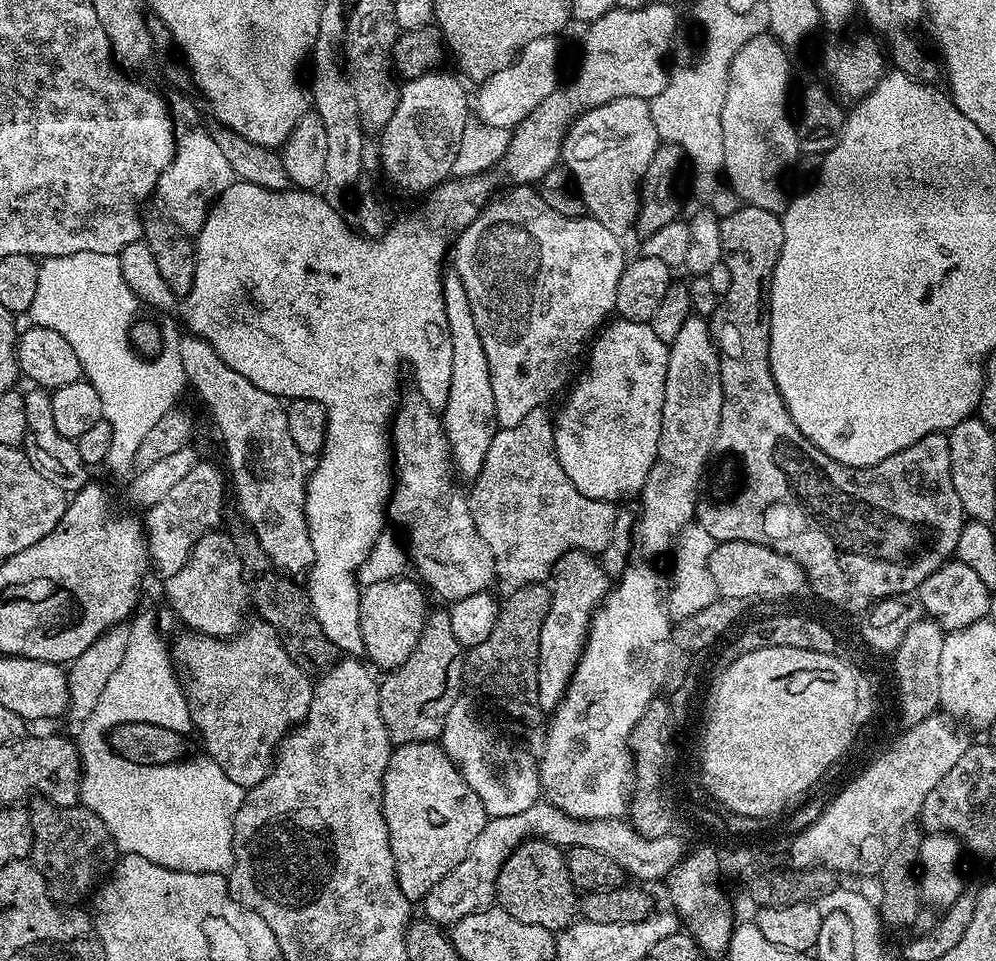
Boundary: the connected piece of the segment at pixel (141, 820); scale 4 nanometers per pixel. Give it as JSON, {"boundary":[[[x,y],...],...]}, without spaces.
{"boundary":[[[86,718],[79,728],[79,803],[98,814],[102,822],[106,822],[106,830],[110,830],[121,853],[138,854],[152,864],[179,872],[209,872],[219,876],[231,872],[232,864],[236,861],[232,849],[232,827],[244,801],[245,789],[240,788],[238,782],[230,782],[222,766],[218,766],[204,754],[199,754],[193,760],[179,760],[177,764],[142,766],[112,751],[107,737],[100,740],[100,728],[104,728],[104,724],[92,724],[92,720]]]}

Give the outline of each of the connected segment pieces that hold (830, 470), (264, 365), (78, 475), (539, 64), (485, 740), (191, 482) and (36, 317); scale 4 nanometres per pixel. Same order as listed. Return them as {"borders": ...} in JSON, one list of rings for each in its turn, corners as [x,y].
{"borders":[[[[750,204],[747,206],[741,206],[741,208],[739,208],[739,210],[737,210],[734,214],[723,217],[720,222],[720,233],[722,234],[722,262],[730,270],[730,290],[722,297],[719,303],[717,303],[716,312],[712,317],[710,317],[712,341],[716,344],[717,352],[720,353],[720,385],[722,386],[722,394],[724,395],[720,418],[720,432],[716,436],[716,442],[714,445],[715,451],[718,453],[718,459],[715,461],[714,466],[724,466],[723,462],[720,460],[730,460],[728,464],[740,464],[740,462],[744,462],[744,464],[740,464],[740,476],[736,476],[736,482],[750,482],[750,484],[752,484],[752,488],[748,488],[748,490],[732,490],[732,500],[728,500],[728,504],[722,504],[722,506],[720,506],[720,520],[724,520],[724,526],[706,526],[704,527],[706,534],[714,534],[714,541],[717,542],[722,540],[745,540],[746,542],[752,542],[752,538],[754,538],[755,544],[764,544],[764,536],[766,536],[766,532],[770,530],[770,538],[766,538],[766,542],[770,540],[770,548],[773,548],[778,554],[791,557],[792,561],[804,571],[807,587],[809,589],[813,588],[813,590],[816,591],[826,603],[833,604],[834,607],[841,608],[844,612],[861,611],[860,613],[863,613],[880,600],[885,600],[891,596],[907,596],[915,593],[917,589],[919,589],[921,582],[926,578],[930,578],[930,574],[934,574],[934,570],[938,570],[948,560],[953,559],[956,547],[958,546],[958,534],[962,534],[962,530],[964,529],[964,525],[966,523],[966,517],[964,511],[962,510],[962,502],[958,502],[958,494],[954,494],[954,486],[952,485],[952,479],[950,478],[950,450],[947,435],[945,435],[944,432],[932,432],[926,438],[922,438],[918,442],[914,442],[914,446],[906,446],[902,450],[898,450],[898,454],[894,454],[890,458],[886,458],[882,462],[878,462],[869,468],[847,468],[845,464],[834,462],[831,458],[829,458],[829,456],[822,454],[822,450],[818,450],[816,446],[809,443],[805,436],[800,433],[798,428],[794,426],[794,422],[786,410],[784,400],[780,396],[780,391],[774,382],[772,371],[768,365],[768,287],[772,284],[772,275],[778,266],[778,258],[784,249],[784,221],[779,215],[777,215],[777,213],[771,212],[770,210],[762,210],[758,206]]],[[[481,174],[478,176],[462,176],[459,178],[449,178],[440,184],[438,187],[433,188],[431,192],[427,193],[426,199],[428,200],[424,204],[424,213],[421,216],[408,216],[405,220],[400,220],[391,225],[387,232],[383,232],[382,235],[369,238],[359,231],[352,232],[352,228],[343,220],[342,217],[336,213],[336,208],[332,204],[327,204],[322,197],[316,196],[315,191],[312,190],[289,190],[287,192],[275,192],[274,190],[266,190],[262,186],[254,186],[250,182],[245,180],[236,180],[232,185],[226,189],[222,195],[217,198],[216,203],[213,204],[210,214],[206,218],[206,222],[202,226],[202,230],[198,234],[198,239],[195,241],[196,246],[196,269],[194,270],[194,286],[188,291],[188,295],[183,297],[182,300],[182,317],[189,324],[191,331],[195,335],[200,336],[206,342],[210,342],[210,346],[214,346],[214,350],[218,354],[218,358],[222,358],[222,362],[226,362],[226,366],[230,366],[230,370],[238,370],[238,374],[242,374],[242,378],[250,378],[250,382],[254,382],[254,386],[258,386],[258,390],[266,390],[266,394],[274,394],[281,398],[295,398],[298,400],[313,400],[323,406],[324,413],[326,414],[326,438],[324,439],[324,448],[320,451],[319,456],[315,457],[314,464],[316,469],[311,469],[310,475],[307,477],[304,485],[304,513],[306,514],[306,522],[308,523],[308,533],[310,534],[310,546],[314,548],[314,560],[312,567],[308,569],[306,573],[306,591],[308,593],[308,601],[312,604],[314,614],[318,618],[318,622],[322,622],[322,630],[326,634],[326,638],[333,646],[333,649],[342,651],[341,653],[347,654],[349,657],[356,658],[363,653],[364,643],[362,642],[362,630],[360,629],[360,593],[362,591],[361,585],[358,583],[358,573],[362,562],[368,556],[368,552],[372,549],[377,537],[380,536],[382,529],[386,524],[386,509],[388,507],[388,497],[391,493],[394,483],[394,472],[390,467],[390,428],[389,421],[393,419],[394,409],[398,404],[398,395],[396,396],[396,383],[400,380],[400,363],[409,364],[410,367],[416,371],[416,384],[414,384],[415,391],[419,392],[421,398],[425,400],[433,410],[443,409],[446,398],[450,394],[450,330],[448,329],[448,323],[446,322],[446,306],[444,305],[444,299],[442,298],[442,290],[444,289],[444,277],[446,275],[446,269],[443,268],[440,263],[444,260],[444,251],[449,251],[450,248],[450,236],[448,240],[448,231],[451,228],[462,230],[470,222],[474,222],[474,218],[478,218],[478,214],[483,212],[488,207],[490,201],[493,199],[494,193],[492,193],[492,180],[491,175]]],[[[29,387],[24,392],[26,402],[26,438],[22,450],[26,458],[30,458],[30,466],[38,470],[38,474],[48,476],[66,494],[74,494],[82,490],[90,482],[90,466],[82,462],[82,454],[78,454],[76,441],[66,438],[54,423],[54,406],[52,392],[46,388]]],[[[546,36],[542,38],[534,38],[530,42],[526,42],[526,46],[520,51],[519,56],[512,61],[510,66],[506,66],[494,74],[489,80],[483,81],[479,85],[480,93],[475,93],[474,108],[480,111],[478,116],[479,123],[487,124],[490,128],[507,128],[514,129],[528,117],[543,100],[550,98],[550,94],[558,86],[556,80],[556,71],[560,68],[560,44],[556,36]]],[[[461,698],[450,706],[450,714],[446,714],[446,726],[439,738],[444,752],[452,761],[454,766],[462,774],[464,781],[478,794],[482,806],[488,812],[489,817],[505,816],[506,814],[522,814],[529,806],[534,806],[541,799],[542,789],[540,786],[540,765],[537,757],[532,756],[524,748],[507,748],[500,740],[484,733],[480,720],[476,717],[476,708],[467,698]]],[[[197,462],[190,474],[186,474],[186,478],[182,478],[178,486],[172,487],[166,498],[162,498],[162,502],[143,513],[142,527],[148,542],[148,559],[160,578],[178,574],[178,570],[186,566],[198,538],[221,527],[220,519],[224,516],[224,484],[226,488],[226,476],[221,472],[212,464]]],[[[83,252],[82,254],[70,254],[69,256],[50,256],[47,257],[40,264],[38,270],[38,290],[34,293],[34,302],[32,303],[32,311],[30,313],[31,323],[38,328],[45,328],[46,330],[55,330],[56,333],[62,334],[62,338],[66,338],[66,342],[70,342],[74,354],[78,354],[78,362],[84,371],[83,379],[89,380],[94,386],[94,390],[98,390],[98,398],[102,398],[102,414],[104,420],[112,430],[112,441],[110,442],[110,454],[106,454],[104,464],[116,476],[127,477],[129,473],[136,468],[136,455],[138,454],[138,445],[146,438],[146,433],[155,426],[162,418],[162,414],[166,414],[171,408],[177,407],[180,396],[180,391],[186,388],[186,381],[184,378],[184,371],[182,370],[182,362],[180,355],[175,350],[164,350],[155,358],[145,358],[137,354],[132,346],[131,330],[133,324],[138,320],[136,315],[136,306],[138,306],[137,296],[127,285],[126,280],[122,274],[122,266],[120,265],[120,257],[114,254],[90,254]]]]}

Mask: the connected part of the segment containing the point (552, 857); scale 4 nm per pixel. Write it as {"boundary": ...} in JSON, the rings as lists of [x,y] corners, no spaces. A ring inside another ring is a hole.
{"boundary":[[[533,838],[524,841],[513,850],[510,858],[506,858],[496,879],[496,899],[499,907],[506,910],[506,914],[518,918],[523,924],[537,924],[548,928],[553,934],[559,933],[560,929],[573,923],[578,912],[578,889],[568,873],[568,861],[565,853],[549,840]]]}

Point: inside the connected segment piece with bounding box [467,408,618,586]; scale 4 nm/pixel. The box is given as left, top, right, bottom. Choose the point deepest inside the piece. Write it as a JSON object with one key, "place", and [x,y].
{"place":[530,514]}

